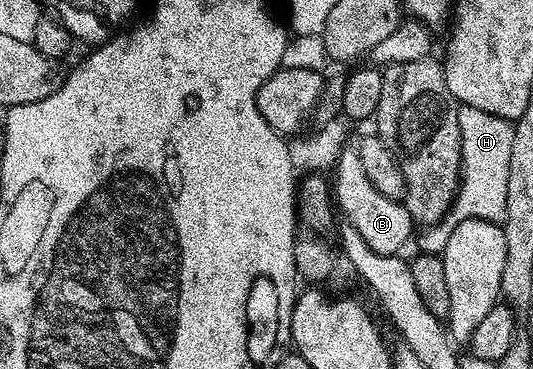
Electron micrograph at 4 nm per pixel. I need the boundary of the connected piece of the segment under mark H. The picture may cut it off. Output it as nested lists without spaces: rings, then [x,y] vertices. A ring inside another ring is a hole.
[[[461,105],[457,119],[461,134],[462,182],[446,217],[432,227],[423,227],[415,237],[414,242],[417,242],[417,249],[421,253],[440,254],[447,246],[448,236],[454,231],[455,225],[466,219],[478,218],[500,222],[506,216],[513,123],[509,119],[492,116],[491,113],[480,112],[471,105]]]

